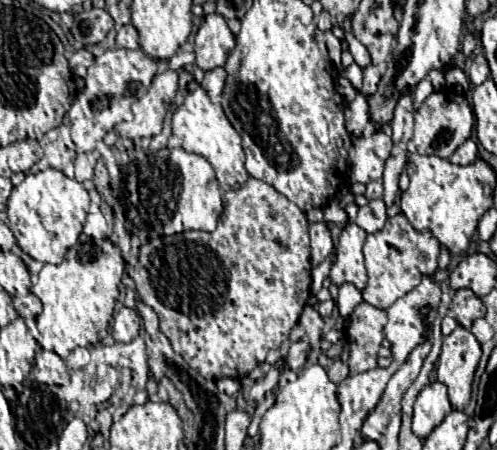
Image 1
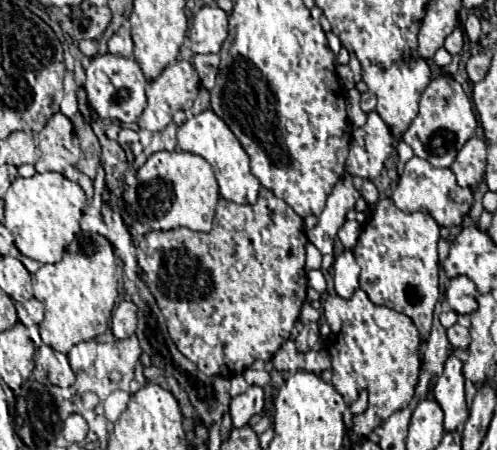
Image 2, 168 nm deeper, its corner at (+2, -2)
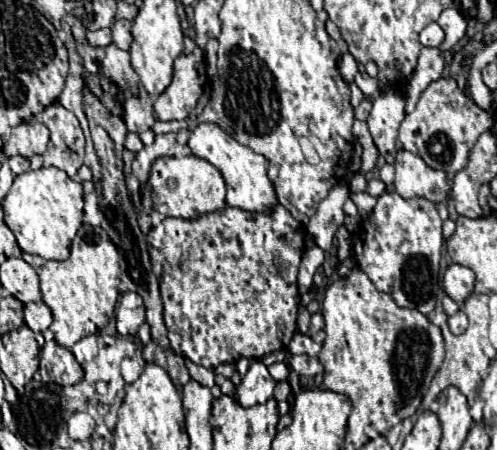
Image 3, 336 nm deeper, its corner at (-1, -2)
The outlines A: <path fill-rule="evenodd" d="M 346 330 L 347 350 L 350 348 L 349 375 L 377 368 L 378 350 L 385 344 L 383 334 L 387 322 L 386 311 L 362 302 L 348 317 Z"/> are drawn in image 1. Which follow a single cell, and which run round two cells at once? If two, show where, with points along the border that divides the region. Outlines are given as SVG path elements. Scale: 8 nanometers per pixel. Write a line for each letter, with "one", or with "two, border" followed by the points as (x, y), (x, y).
A: one

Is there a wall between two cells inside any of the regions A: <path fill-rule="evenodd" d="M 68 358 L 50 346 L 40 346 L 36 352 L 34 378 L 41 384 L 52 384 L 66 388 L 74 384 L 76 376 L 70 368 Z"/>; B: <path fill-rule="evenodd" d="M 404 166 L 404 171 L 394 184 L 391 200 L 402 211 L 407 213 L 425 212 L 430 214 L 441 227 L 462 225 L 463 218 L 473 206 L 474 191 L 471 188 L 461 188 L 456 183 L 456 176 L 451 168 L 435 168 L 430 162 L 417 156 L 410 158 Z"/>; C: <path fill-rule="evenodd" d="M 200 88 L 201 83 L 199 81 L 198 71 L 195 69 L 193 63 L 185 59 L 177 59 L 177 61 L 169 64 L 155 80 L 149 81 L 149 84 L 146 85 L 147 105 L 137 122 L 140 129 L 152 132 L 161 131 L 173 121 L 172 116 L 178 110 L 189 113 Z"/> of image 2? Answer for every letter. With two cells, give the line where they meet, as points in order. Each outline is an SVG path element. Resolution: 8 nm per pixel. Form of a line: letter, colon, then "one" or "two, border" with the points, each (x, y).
A: one
B: one
C: one

